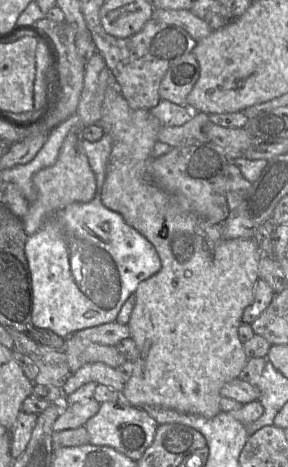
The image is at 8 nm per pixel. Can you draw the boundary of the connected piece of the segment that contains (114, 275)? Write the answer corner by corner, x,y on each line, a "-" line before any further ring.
97,193
90,202
72,203
54,213
47,218
38,231
28,236
25,244
25,255
32,280
33,310
31,319
35,326
48,329
62,338
67,338
79,330
115,322
123,304
131,295
134,295
138,285
161,269
161,260
152,243
144,236
141,238
134,231
126,227
123,222
119,223
118,220
121,220
120,218
122,217
117,212
106,208
102,204
99,193

